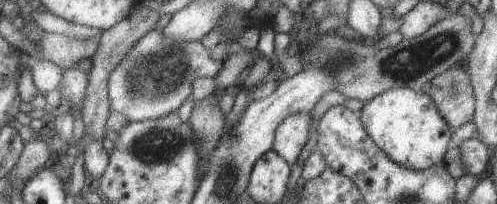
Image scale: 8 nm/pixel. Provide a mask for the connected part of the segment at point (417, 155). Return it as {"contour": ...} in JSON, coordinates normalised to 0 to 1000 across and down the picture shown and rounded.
{"contour":[[[815,426],[777,441],[744,480],[716,559],[726,618],[732,618],[734,657],[744,676],[744,691],[779,775],[785,775],[795,804],[811,824],[841,838],[855,833],[875,804],[887,804],[895,745],[899,745],[901,725],[907,725],[913,691],[911,637],[905,637],[897,598],[887,578],[867,475],[845,441],[835,451]]]}

